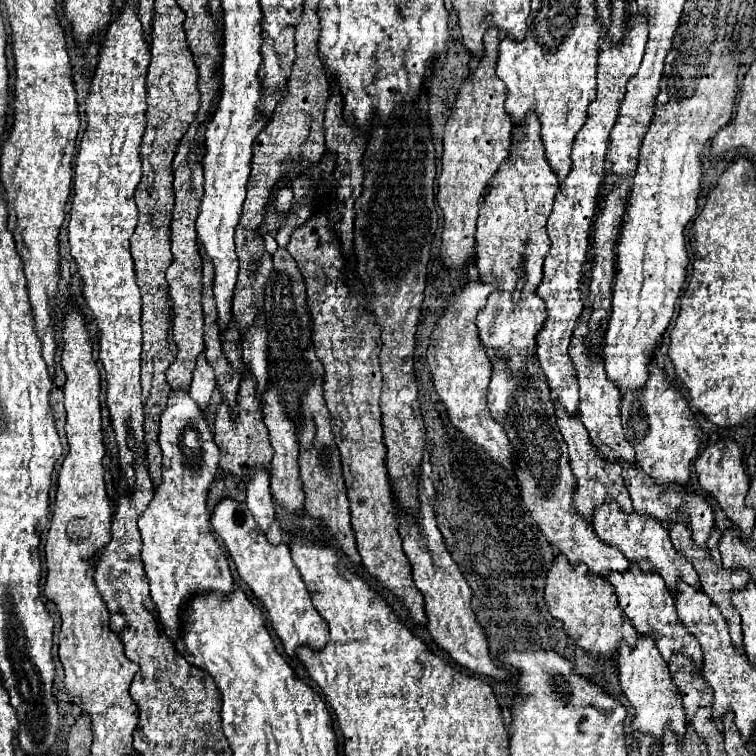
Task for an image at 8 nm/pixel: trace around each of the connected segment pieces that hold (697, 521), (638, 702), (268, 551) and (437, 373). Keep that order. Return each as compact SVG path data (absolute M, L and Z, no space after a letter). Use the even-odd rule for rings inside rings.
M627 464L623 468L623 480L625 480L625 486L631 494L635 512L661 520L661 524L665 528L669 528L669 522L683 518L693 530L693 540L699 546L707 546L707 538L709 538L711 528L713 528L713 510L711 510L711 506L707 504L707 500L703 496L695 494L687 486L685 488L677 488L675 484L661 484L659 486L649 474L645 474L643 470L639 470L639 466L633 466L633 464Z
M639 636L637 644L629 650L629 646L625 642L619 644L619 652L617 652L617 664L619 664L619 682L621 688L627 696L627 700L631 702L631 706L635 708L635 728L651 734L657 742L661 742L663 736L663 728L669 722L675 730L677 736L685 734L685 712L683 712L683 702L679 696L679 690L671 678L669 666L667 662L661 658L657 646L655 646L655 638L653 636Z
M223 498L215 504L211 514L211 524L217 536L223 538L239 576L247 582L247 586L253 590L253 594L261 600L265 606L271 626L275 634L281 638L285 652L295 656L297 646L311 646L313 650L319 650L329 640L329 628L327 622L319 616L319 612L313 608L309 592L301 580L301 574L297 566L291 560L289 548L285 542L271 544L257 522L253 520L249 508L233 498Z
M481 278L469 280L461 286L461 292L457 292L445 306L443 316L439 318L433 334L431 344L427 348L427 362L433 374L433 384L439 394L439 398L445 402L449 420L455 428L465 432L465 436L483 446L485 452L489 452L499 466L513 468L513 452L507 438L505 428L491 418L491 412L487 408L487 386L491 380L491 362L487 358L487 352L483 352L475 318L487 304L487 296L495 292L497 282L483 282Z

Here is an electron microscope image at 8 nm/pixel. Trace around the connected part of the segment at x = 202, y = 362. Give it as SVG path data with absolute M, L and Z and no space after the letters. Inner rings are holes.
M199 354L197 368L193 372L193 382L189 386L189 394L193 400L197 400L201 404L201 408L205 408L209 404L213 390L215 390L215 372L213 372L211 364L207 362L205 354Z

